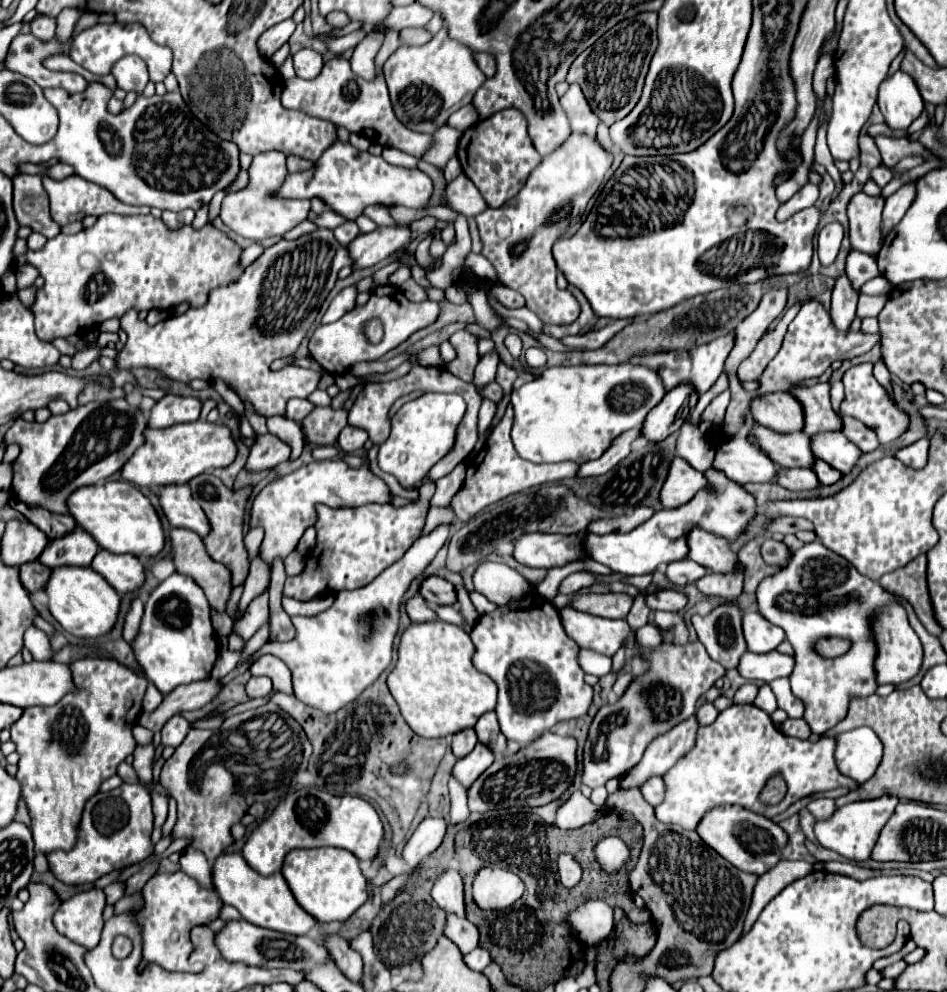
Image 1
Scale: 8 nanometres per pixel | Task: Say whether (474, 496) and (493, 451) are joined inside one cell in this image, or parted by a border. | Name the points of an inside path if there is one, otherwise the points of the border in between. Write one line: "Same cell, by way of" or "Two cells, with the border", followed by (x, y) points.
Same cell, by way of (474, 489)

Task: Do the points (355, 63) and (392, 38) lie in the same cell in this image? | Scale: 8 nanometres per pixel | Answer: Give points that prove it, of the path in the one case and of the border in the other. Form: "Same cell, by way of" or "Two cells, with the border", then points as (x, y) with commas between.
Two cells, with the border (380, 71), (377, 71), (374, 59), (383, 44), (385, 34)

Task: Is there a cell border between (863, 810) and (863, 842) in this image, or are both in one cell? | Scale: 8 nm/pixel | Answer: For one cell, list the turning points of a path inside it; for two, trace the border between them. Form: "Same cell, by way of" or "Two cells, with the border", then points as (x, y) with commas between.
Same cell, by way of (862, 826)

